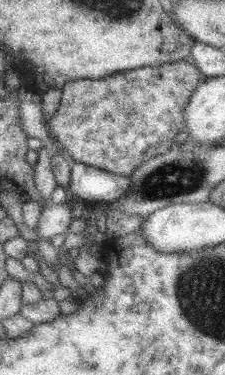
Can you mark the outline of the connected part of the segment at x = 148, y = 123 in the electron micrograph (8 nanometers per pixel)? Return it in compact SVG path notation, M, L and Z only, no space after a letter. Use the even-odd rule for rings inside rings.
M184 60L164 63L156 67L144 66L134 70L120 70L118 73L110 74L108 77L104 78L82 78L79 81L66 82L66 85L60 89L62 100L59 102L58 109L53 117L48 119L48 124L46 125L49 137L54 140L59 151L69 154L73 161L85 164L89 167L104 170L112 174L129 176L129 174L132 174L132 171L145 160L159 154L164 154L173 146L176 134L184 130L184 108L186 108L188 98L190 98L190 96L194 93L196 86L198 86L202 79L202 75L198 72L198 70L196 70L192 62Z

